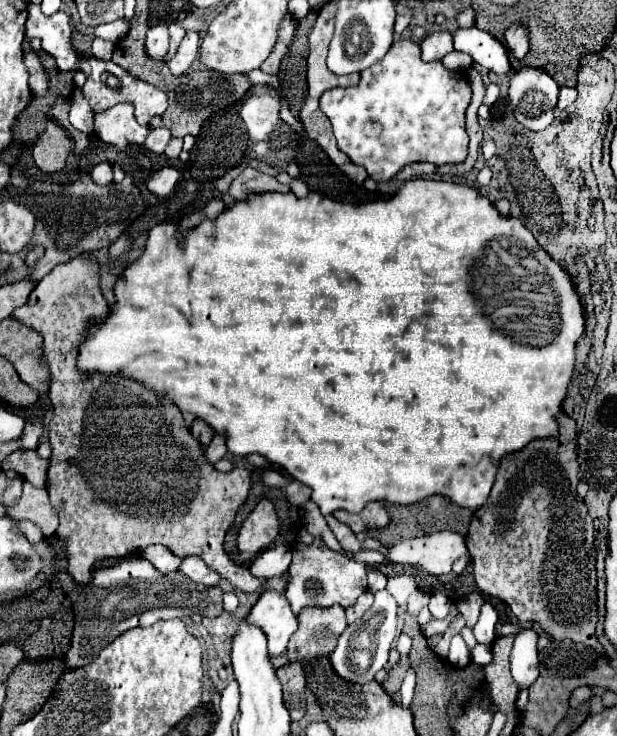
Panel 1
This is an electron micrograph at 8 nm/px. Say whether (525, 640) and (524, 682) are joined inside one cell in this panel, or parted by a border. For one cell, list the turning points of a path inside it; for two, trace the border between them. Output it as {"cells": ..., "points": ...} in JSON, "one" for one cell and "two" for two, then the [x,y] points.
{"cells":"one","points":[[523,661]]}

